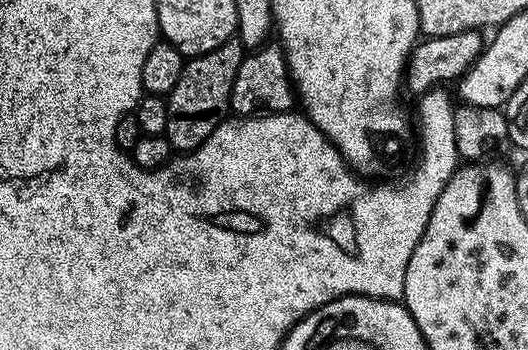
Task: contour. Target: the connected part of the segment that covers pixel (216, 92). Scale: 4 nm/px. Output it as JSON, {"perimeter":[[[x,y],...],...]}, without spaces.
{"perimeter":[[[230,40],[224,45],[219,45],[213,53],[185,60],[184,70],[176,84],[175,96],[181,97],[184,101],[196,101],[204,93],[204,98],[200,101],[204,109],[197,111],[197,121],[187,121],[186,118],[176,115],[169,116],[166,136],[173,150],[187,155],[193,149],[197,149],[216,130],[218,121],[217,118],[212,118],[212,113],[218,112],[222,107],[225,108],[230,91],[234,87],[234,75],[238,75],[240,60],[244,56],[246,56],[245,50],[235,40]]]}

